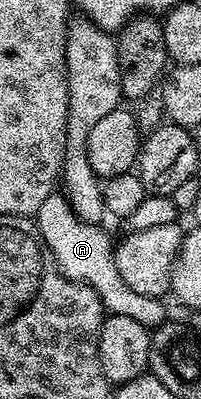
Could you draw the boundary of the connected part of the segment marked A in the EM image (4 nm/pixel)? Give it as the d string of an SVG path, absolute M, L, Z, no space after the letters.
M61 192L51 193L44 203L40 203L36 224L42 242L52 251L58 270L69 281L79 281L92 287L96 295L100 295L102 308L107 314L128 315L128 319L136 319L136 323L147 327L157 327L167 320L168 313L159 298L136 295L136 291L132 291L132 287L120 279L120 271L116 271L114 262L114 245L109 235L101 229L103 226L81 221Z

